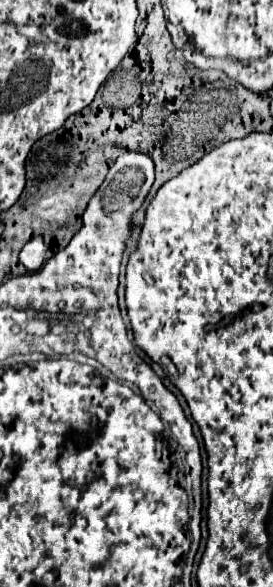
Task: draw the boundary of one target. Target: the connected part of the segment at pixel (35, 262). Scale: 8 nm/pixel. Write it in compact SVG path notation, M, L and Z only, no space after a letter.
M35 236L31 242L27 242L19 254L21 264L27 270L39 270L41 264L44 264L46 258L47 247L43 244L43 238Z

